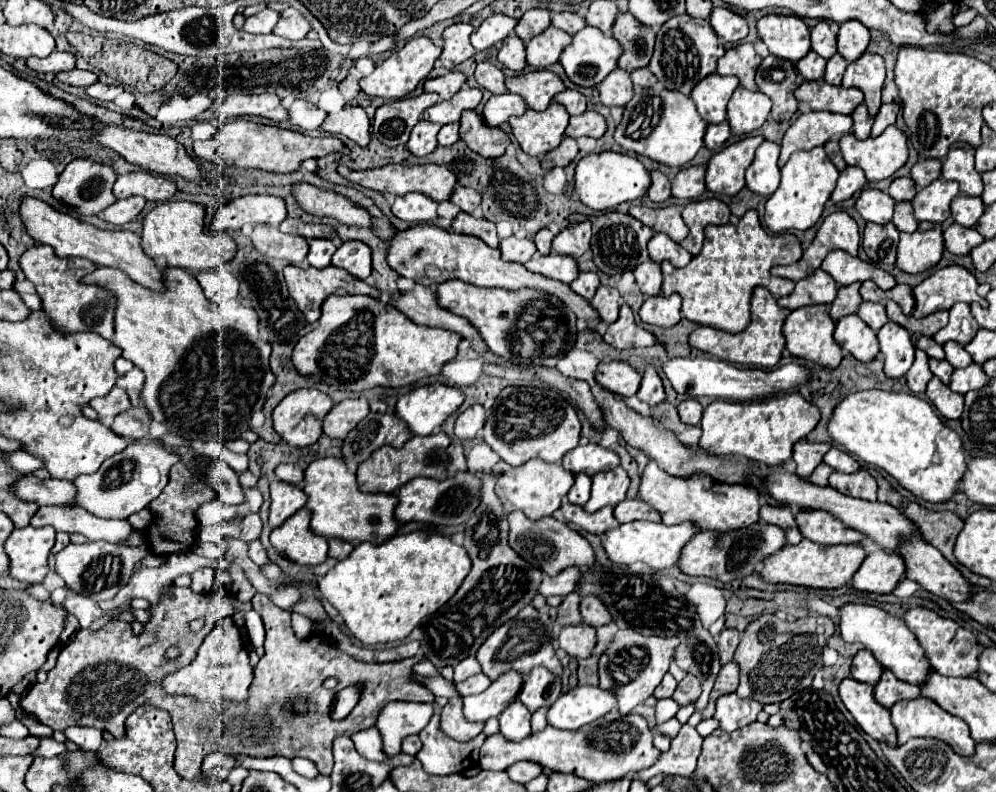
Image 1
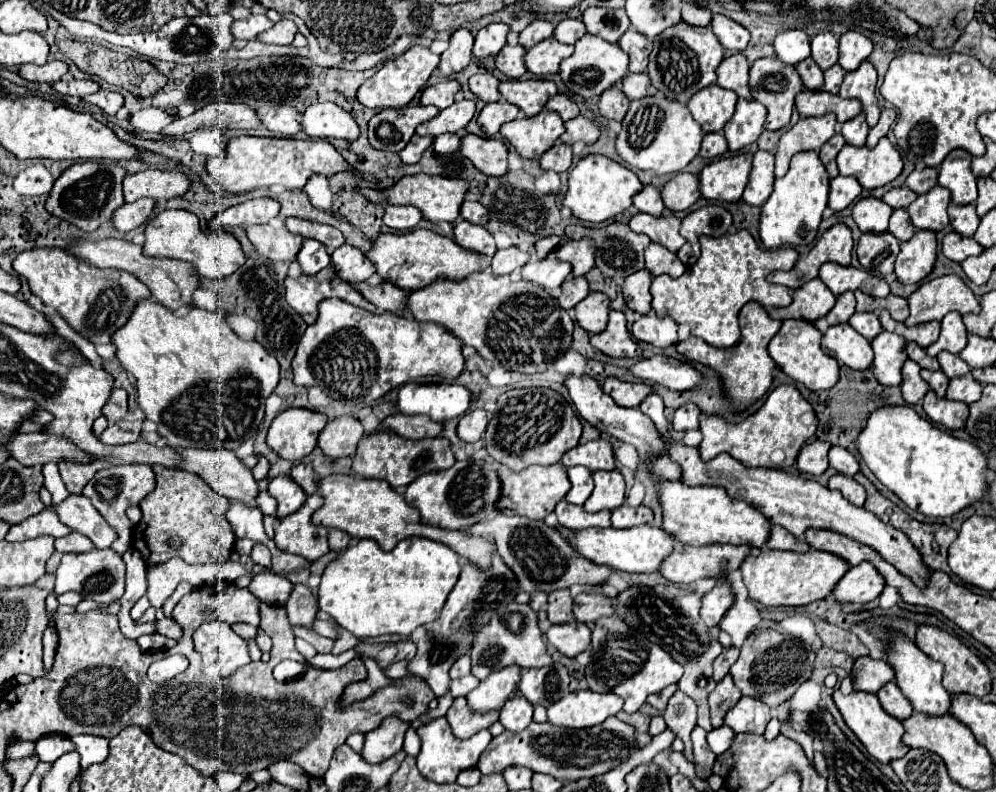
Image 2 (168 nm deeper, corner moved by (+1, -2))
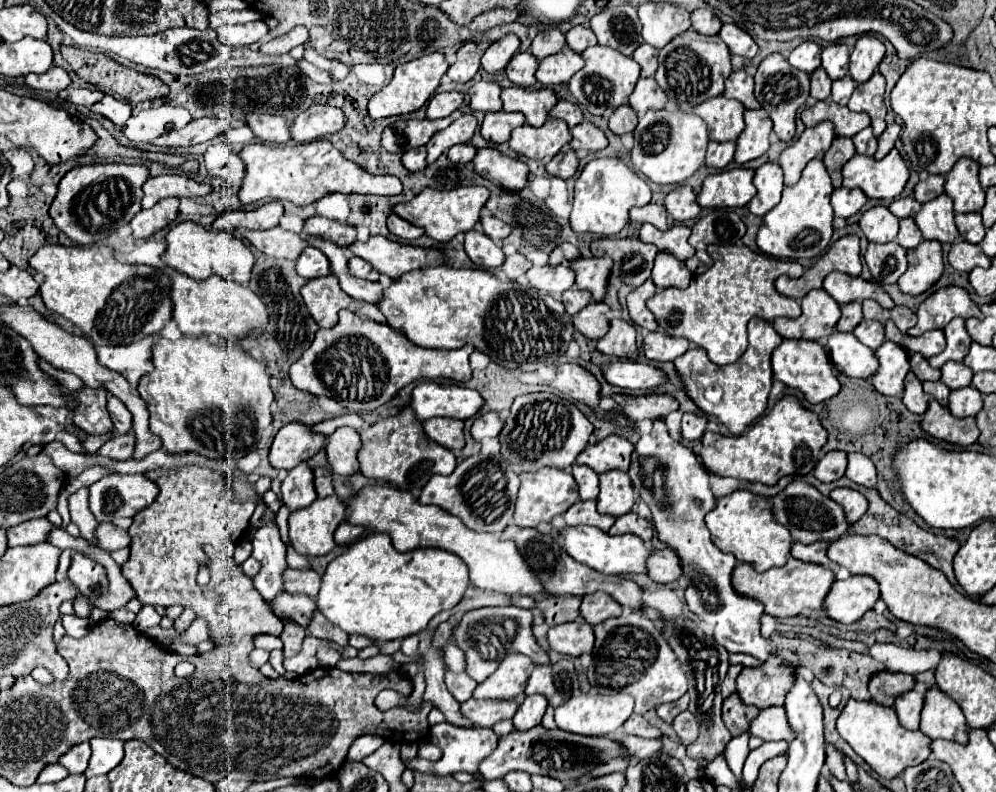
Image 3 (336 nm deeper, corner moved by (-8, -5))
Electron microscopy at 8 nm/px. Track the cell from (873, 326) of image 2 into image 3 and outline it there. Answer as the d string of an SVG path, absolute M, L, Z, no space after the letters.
M864 319L852 333L854 333L864 345L868 345L870 349L878 349L878 347L886 341L884 325L882 325L880 321L868 321L868 319Z

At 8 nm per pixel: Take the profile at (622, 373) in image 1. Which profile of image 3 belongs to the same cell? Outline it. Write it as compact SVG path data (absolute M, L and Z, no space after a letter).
M614 393L612 399L636 423L642 421L642 419L666 417L670 411L678 409L678 401L672 395L658 395L658 393L650 393L650 395L624 395L624 393Z

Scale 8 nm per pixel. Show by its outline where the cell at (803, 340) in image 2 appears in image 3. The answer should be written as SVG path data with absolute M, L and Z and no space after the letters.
M784 339L772 353L772 371L774 379L782 381L788 387L800 389L810 403L822 403L840 391L840 381L836 377L828 351L818 341Z

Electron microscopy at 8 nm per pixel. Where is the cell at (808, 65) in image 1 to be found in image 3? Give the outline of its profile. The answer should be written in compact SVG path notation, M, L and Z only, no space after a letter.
M818 67L812 75L810 75L810 95L818 101L830 97L830 87L832 87L832 79L828 77L828 73Z

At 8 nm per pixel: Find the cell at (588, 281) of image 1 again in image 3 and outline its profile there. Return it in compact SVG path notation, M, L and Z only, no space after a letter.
M568 289L562 293L562 303L566 305L566 313L568 315L576 315L580 309L584 309L588 303L592 301L592 293L582 291L582 289Z

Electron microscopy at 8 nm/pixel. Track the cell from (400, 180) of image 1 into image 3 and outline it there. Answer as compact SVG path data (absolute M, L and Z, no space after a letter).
M476 185L458 187L458 189L444 189L444 191L424 187L414 199L410 199L406 203L396 203L394 205L394 213L400 215L406 221L418 225L418 227L424 227L426 235L430 235L432 239L436 239L440 243L446 243L456 233L470 231L478 223L480 209L484 207L488 195L490 193L488 193L486 187L476 187Z

